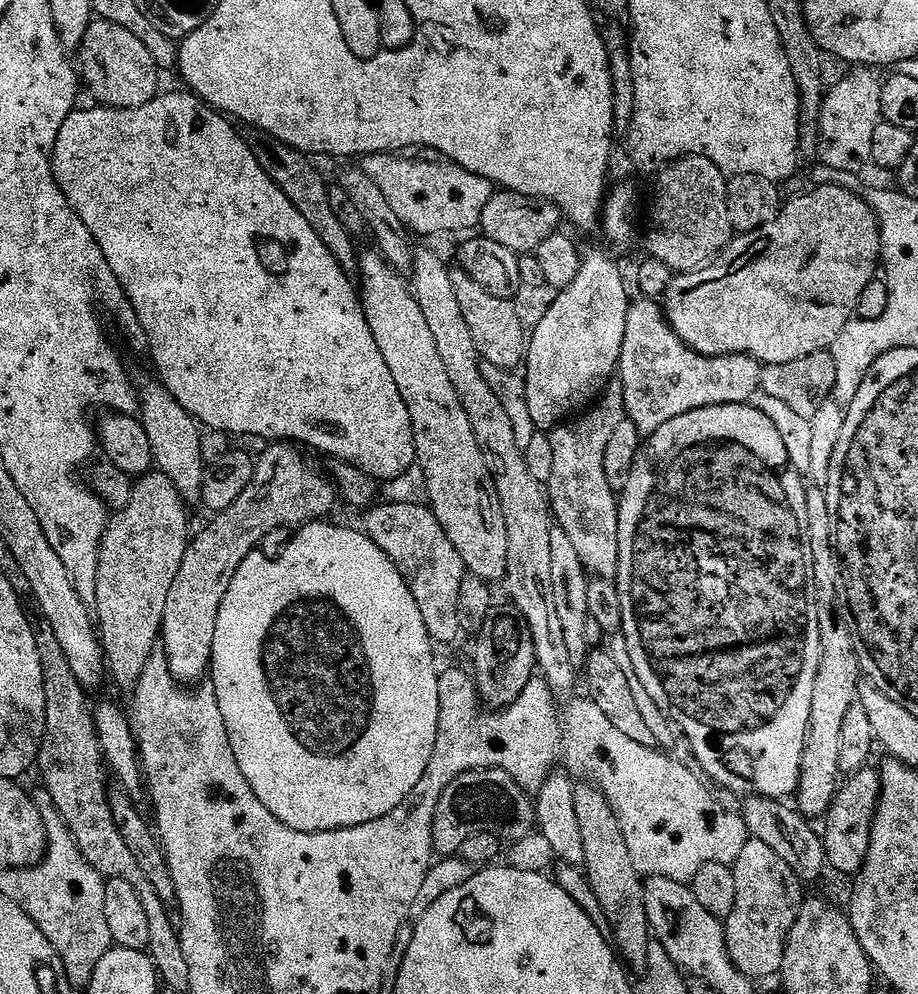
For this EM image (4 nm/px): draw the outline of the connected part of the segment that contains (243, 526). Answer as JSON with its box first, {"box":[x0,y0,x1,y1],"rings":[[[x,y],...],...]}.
{"box":[160,447,338,686],"rings":[[[299,447],[293,448],[291,451],[288,451],[287,448],[276,448],[273,452],[268,452],[268,455],[264,456],[263,463],[260,463],[260,467],[256,471],[255,483],[250,483],[250,486],[240,495],[235,502],[232,503],[230,508],[224,513],[215,517],[207,525],[207,528],[200,535],[197,535],[195,539],[191,541],[191,544],[188,547],[188,553],[185,556],[185,561],[182,562],[182,568],[178,572],[177,580],[174,582],[174,588],[170,591],[169,601],[166,602],[166,612],[164,621],[161,624],[160,635],[162,637],[162,655],[169,662],[170,674],[176,679],[177,683],[181,686],[192,686],[195,685],[195,680],[200,680],[209,675],[210,669],[212,667],[212,647],[214,646],[214,626],[218,626],[218,612],[222,606],[222,598],[226,598],[226,590],[230,590],[230,582],[234,578],[234,574],[242,562],[249,556],[250,553],[257,551],[261,547],[260,543],[267,538],[271,532],[276,532],[279,528],[292,528],[291,530],[299,529],[301,526],[310,524],[313,522],[323,521],[325,518],[331,517],[328,516],[332,512],[332,507],[335,504],[338,504],[338,493],[331,481],[331,479],[319,476],[310,465],[304,461],[305,453],[301,451]]]}

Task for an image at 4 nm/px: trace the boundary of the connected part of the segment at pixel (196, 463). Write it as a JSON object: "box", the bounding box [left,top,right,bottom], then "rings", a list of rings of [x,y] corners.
{"box":[138,388,200,500],"rings":[[[143,388],[138,395],[138,420],[146,438],[150,438],[148,449],[152,451],[155,467],[165,481],[179,484],[178,494],[184,500],[196,497],[200,488],[200,454],[197,447],[198,426],[187,410],[168,391],[162,388]]]}

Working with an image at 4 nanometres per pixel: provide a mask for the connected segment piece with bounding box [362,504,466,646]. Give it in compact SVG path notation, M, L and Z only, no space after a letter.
M384 504L381 508L373 507L367 513L369 516L365 518L362 528L376 543L378 550L382 550L390 558L390 562L394 562L406 586L410 586L410 594L414 594L414 602L418 602L418 610L422 610L422 622L426 622L426 630L433 645L455 645L460 639L460 595L462 582L466 579L466 569L462 562L462 554L454 550L454 542L450 542L446 530L442 530L431 507L423 507L419 508L416 504Z

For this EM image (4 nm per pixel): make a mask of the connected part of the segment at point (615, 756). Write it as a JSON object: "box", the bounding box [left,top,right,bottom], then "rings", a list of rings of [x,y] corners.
{"box":[556,704,750,884],"rings":[[[576,704],[568,716],[560,716],[560,728],[556,728],[556,735],[560,738],[561,763],[576,766],[579,770],[592,768],[590,780],[600,780],[600,784],[604,784],[604,792],[612,796],[612,804],[616,804],[616,812],[620,812],[620,820],[624,820],[624,832],[628,832],[632,856],[636,856],[636,864],[640,864],[644,872],[660,872],[660,878],[688,884],[707,864],[735,865],[748,845],[750,833],[743,815],[727,812],[708,793],[709,785],[699,775],[696,777],[671,755],[660,760],[657,752],[647,743],[632,744],[632,740],[624,740],[624,736],[620,736],[620,732],[616,732],[604,716],[600,716],[597,708]]]}

